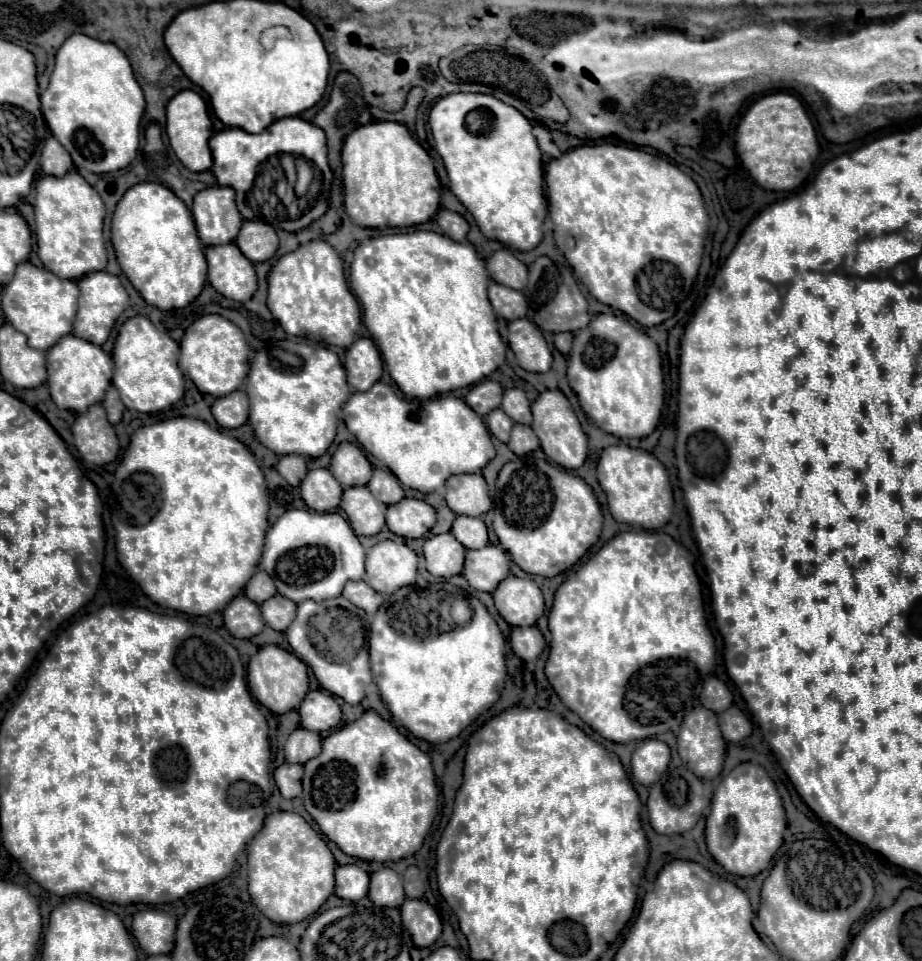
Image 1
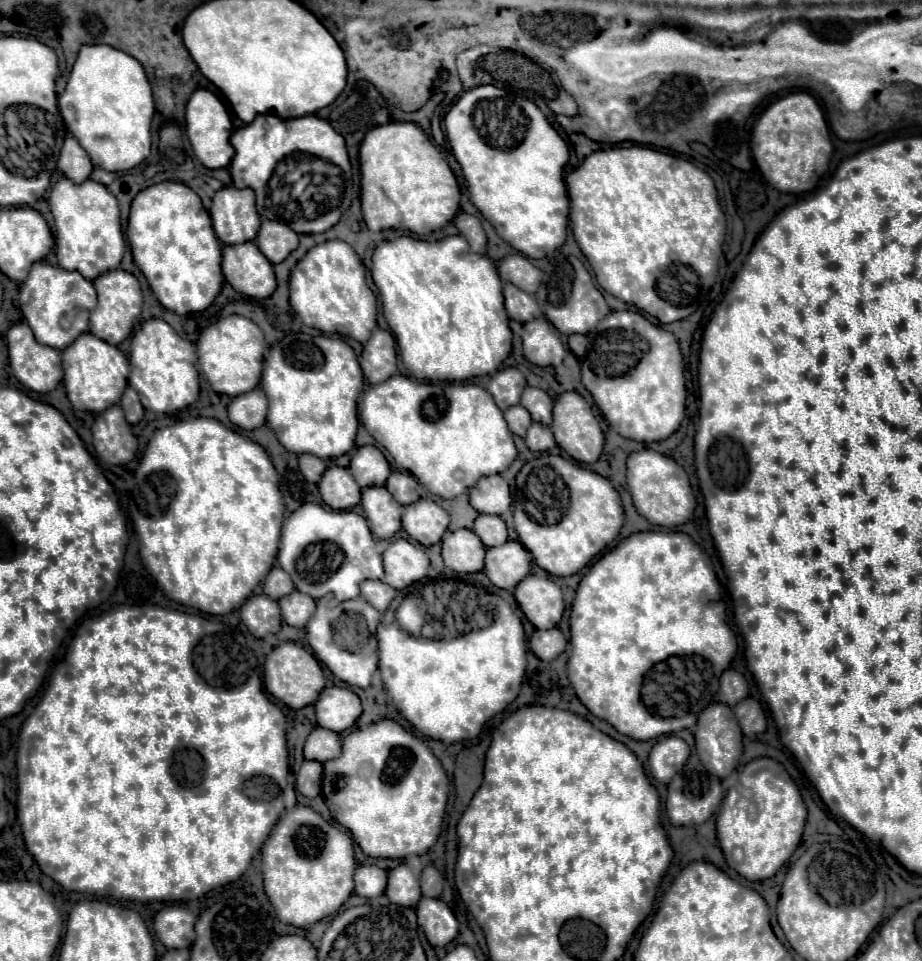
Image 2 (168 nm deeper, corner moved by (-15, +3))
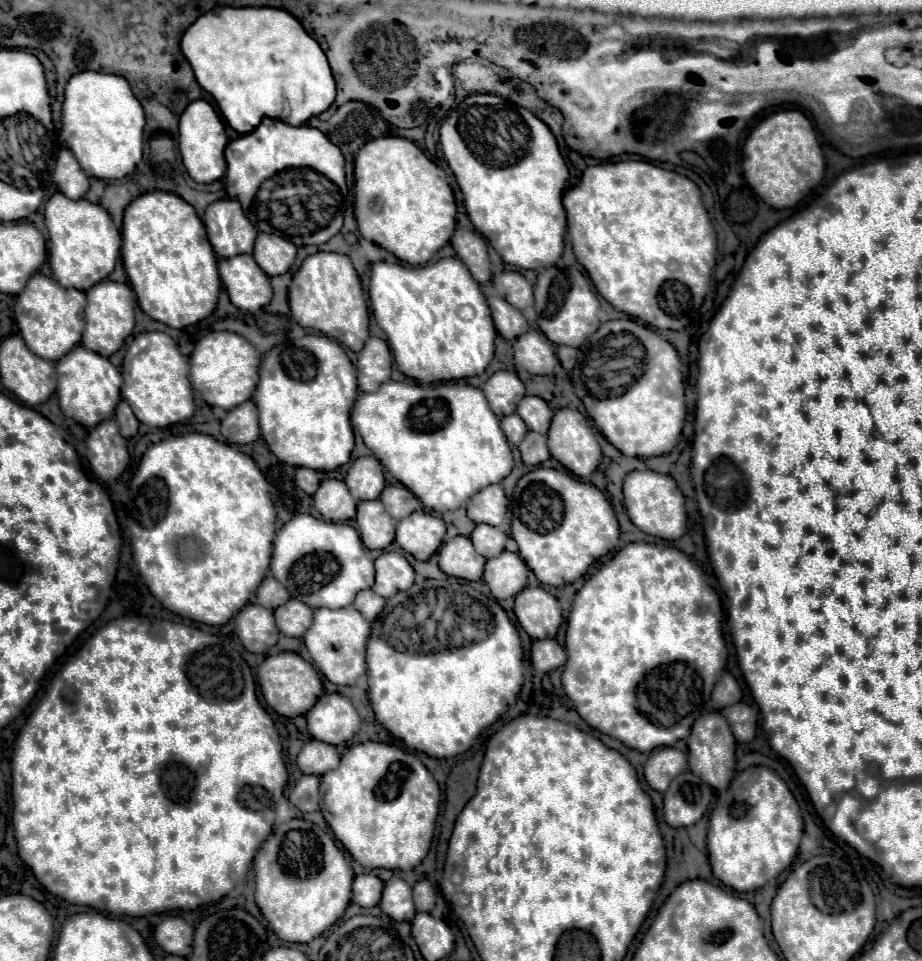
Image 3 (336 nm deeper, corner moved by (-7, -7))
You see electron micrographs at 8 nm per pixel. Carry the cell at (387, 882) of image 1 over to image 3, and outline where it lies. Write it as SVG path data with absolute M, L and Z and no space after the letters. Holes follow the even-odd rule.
M392 877L384 885L380 909L394 921L412 921L412 917L416 915L412 901L412 887L404 879Z

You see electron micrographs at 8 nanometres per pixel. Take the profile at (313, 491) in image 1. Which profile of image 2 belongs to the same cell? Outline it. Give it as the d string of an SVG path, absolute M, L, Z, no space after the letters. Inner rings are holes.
M328 467L318 489L322 501L332 509L350 509L360 503L360 487L344 467Z

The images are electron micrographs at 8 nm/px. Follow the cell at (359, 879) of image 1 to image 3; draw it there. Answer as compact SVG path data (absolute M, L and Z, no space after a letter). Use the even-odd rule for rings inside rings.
M358 875L352 885L352 901L360 907L374 907L382 897L384 883L376 875Z

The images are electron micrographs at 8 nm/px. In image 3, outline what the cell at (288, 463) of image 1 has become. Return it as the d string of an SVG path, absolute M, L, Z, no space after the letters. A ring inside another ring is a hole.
M298 467L298 469L296 469L296 485L298 485L304 493L314 495L316 489L318 489L318 485L320 485L320 481L322 481L322 475L320 475L318 471L308 469L308 467Z

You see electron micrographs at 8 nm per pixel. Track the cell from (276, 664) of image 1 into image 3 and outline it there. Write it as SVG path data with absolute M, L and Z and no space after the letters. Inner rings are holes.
M278 653L266 657L264 663L258 667L258 683L266 703L284 717L306 715L308 709L312 709L312 705L324 693L316 669L308 661L304 661L298 653Z

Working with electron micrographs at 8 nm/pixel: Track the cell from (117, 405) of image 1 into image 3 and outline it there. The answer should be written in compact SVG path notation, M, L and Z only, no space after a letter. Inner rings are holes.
M120 401L120 405L116 407L116 415L114 419L118 421L120 425L120 433L128 439L128 437L134 437L138 433L138 421L130 409L130 405L126 401Z

